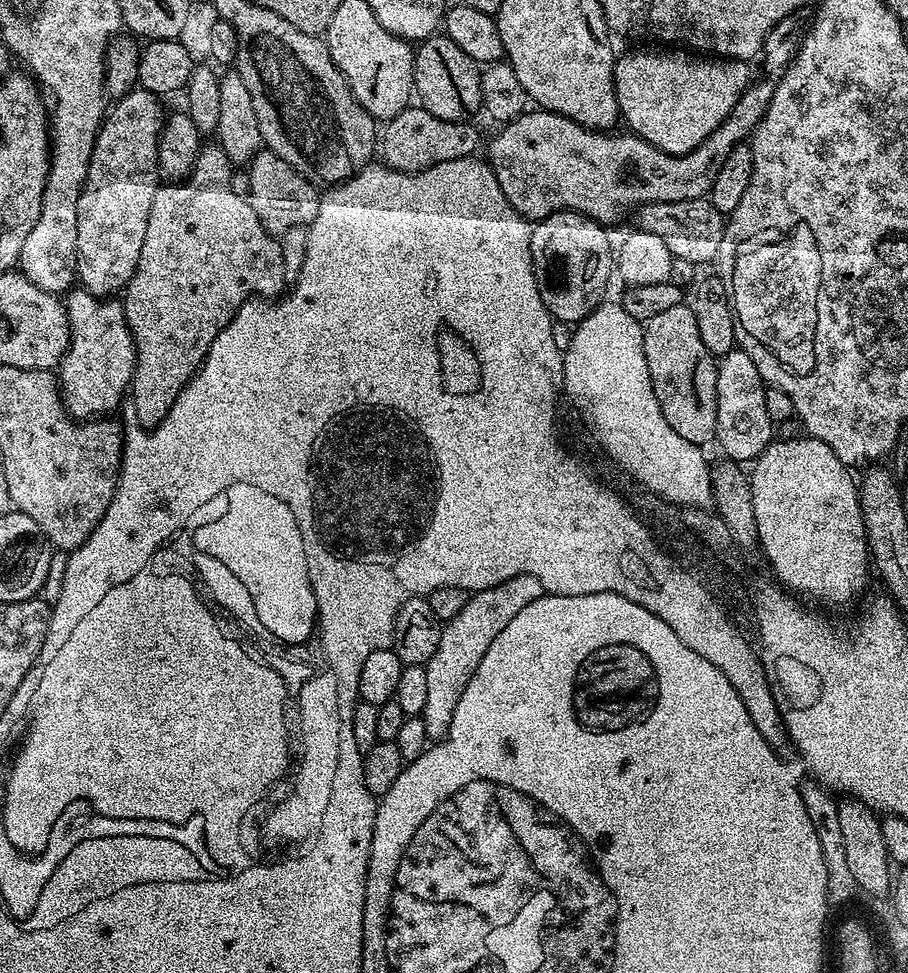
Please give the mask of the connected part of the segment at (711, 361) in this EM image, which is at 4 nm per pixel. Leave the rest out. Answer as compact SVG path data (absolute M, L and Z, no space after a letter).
M682 303L657 314L644 324L644 342L646 350L646 370L650 370L650 382L654 386L654 398L658 398L658 406L662 406L662 414L666 414L666 422L677 434L682 434L686 442L694 442L701 446L711 445L716 438L716 366L717 361L706 350L702 337L698 334L698 318L694 318L694 310Z

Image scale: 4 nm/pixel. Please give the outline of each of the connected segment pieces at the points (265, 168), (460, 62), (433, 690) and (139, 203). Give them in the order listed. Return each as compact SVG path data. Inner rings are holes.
M262 150L253 158L252 163L247 165L248 188L247 195L254 206L254 214L266 226L270 235L280 238L292 228L303 228L311 225L312 219L318 214L321 193L317 185L308 180L290 162L278 158L278 154Z
M437 34L429 36L415 49L416 69L414 70L414 78L416 86L415 95L418 97L419 107L425 108L430 114L434 114L434 118L442 118L446 122L464 122L477 111L482 108L482 86L480 85L481 65L476 64L470 54L458 50L458 46L454 46L454 42L446 34Z
M515 576L493 588L471 593L458 618L441 627L438 650L434 650L434 658L423 665L426 670L426 710L422 719L429 741L444 739L450 730L458 698L462 698L462 690L466 690L470 678L474 678L474 670L478 670L478 662L482 662L486 650L490 650L490 642L510 626L510 621L523 608L542 595L545 590L536 576Z
M142 87L125 92L115 103L113 108L111 105L107 109L104 123L96 135L82 198L78 198L76 279L79 287L101 298L112 298L123 293L138 266L142 242L146 242L146 226L150 222L150 202L154 202L158 187L158 142L166 119L166 112L160 109L161 97Z

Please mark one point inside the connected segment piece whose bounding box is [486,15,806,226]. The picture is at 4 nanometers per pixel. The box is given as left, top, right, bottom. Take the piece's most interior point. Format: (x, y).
(546, 163)

